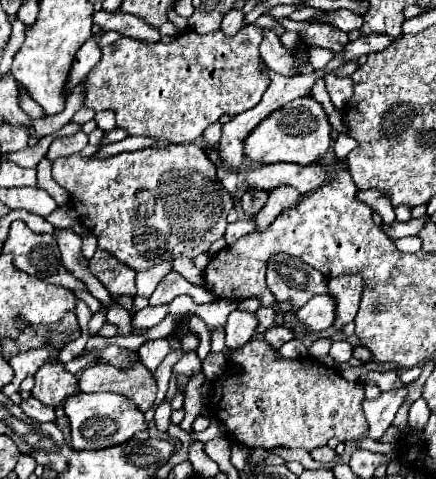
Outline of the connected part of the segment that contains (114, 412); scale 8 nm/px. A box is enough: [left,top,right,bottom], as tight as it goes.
[65,393,147,451]

